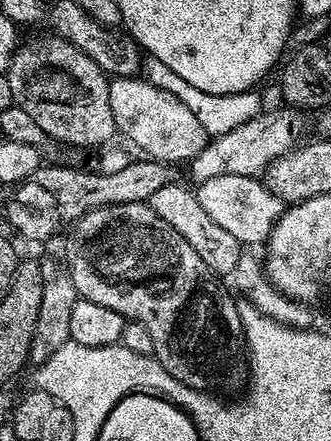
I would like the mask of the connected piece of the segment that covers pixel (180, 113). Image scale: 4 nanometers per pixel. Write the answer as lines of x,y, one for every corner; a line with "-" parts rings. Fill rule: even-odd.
141,76
114,77
108,88
110,111
117,132
136,145
147,158
169,165
180,165
182,161
188,163
210,142
210,133
174,93
158,88

